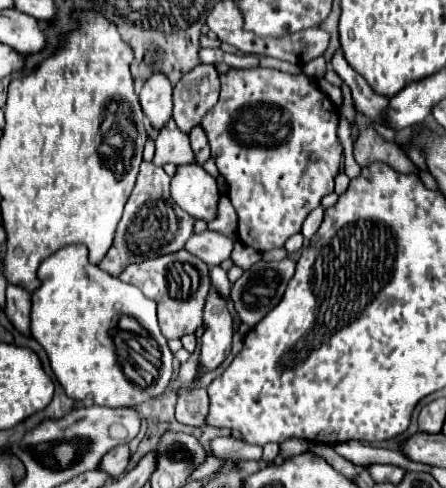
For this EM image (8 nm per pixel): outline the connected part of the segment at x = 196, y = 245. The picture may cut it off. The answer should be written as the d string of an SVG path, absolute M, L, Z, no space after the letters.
M205 229L201 233L193 233L189 237L189 241L185 243L185 249L189 253L193 253L195 257L203 259L207 265L219 265L221 261L231 257L233 251L233 239L219 233L219 231L211 231Z

